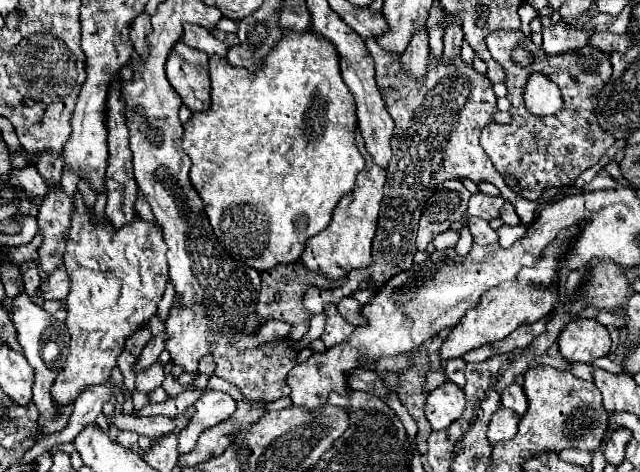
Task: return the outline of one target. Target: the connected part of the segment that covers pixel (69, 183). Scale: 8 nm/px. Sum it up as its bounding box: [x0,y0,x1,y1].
[61,169,78,197]

